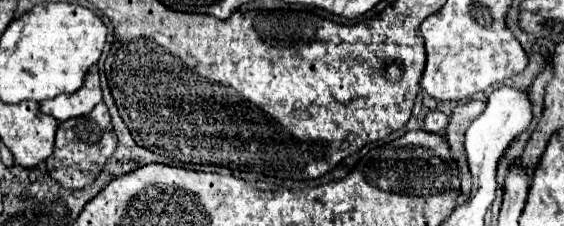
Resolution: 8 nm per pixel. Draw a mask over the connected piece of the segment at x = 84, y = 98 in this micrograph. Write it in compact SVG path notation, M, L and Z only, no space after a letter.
M94 64L88 74L86 82L80 90L72 94L58 94L56 98L50 98L48 102L42 102L40 108L44 114L54 116L58 122L64 122L68 118L90 114L92 108L102 100L102 88L100 88L100 74L98 66Z

